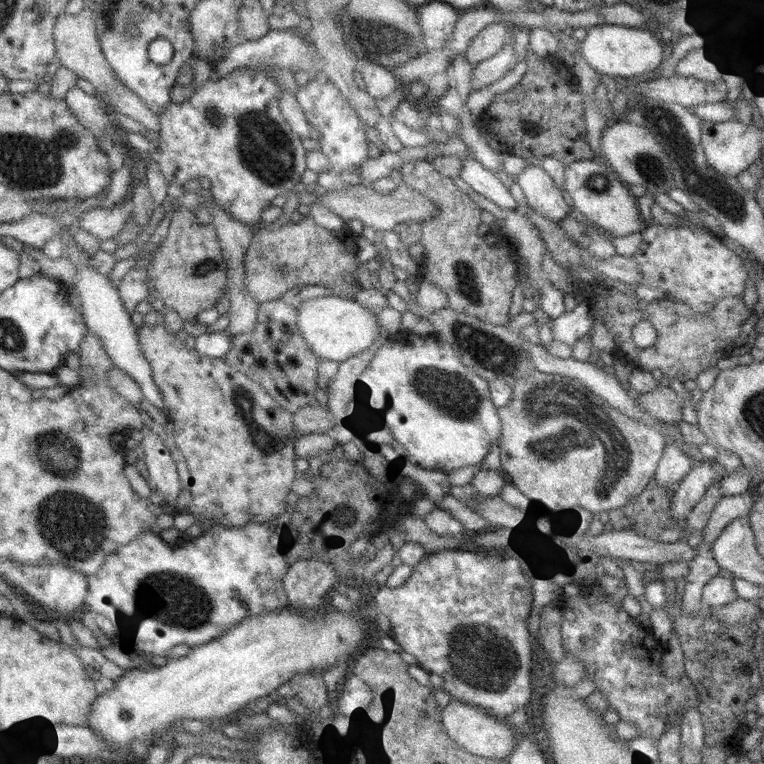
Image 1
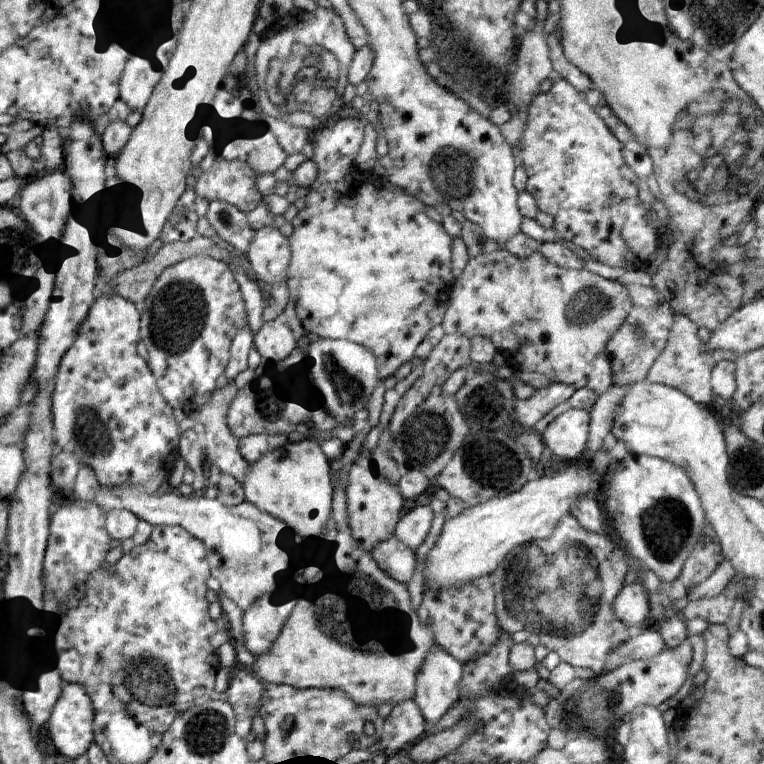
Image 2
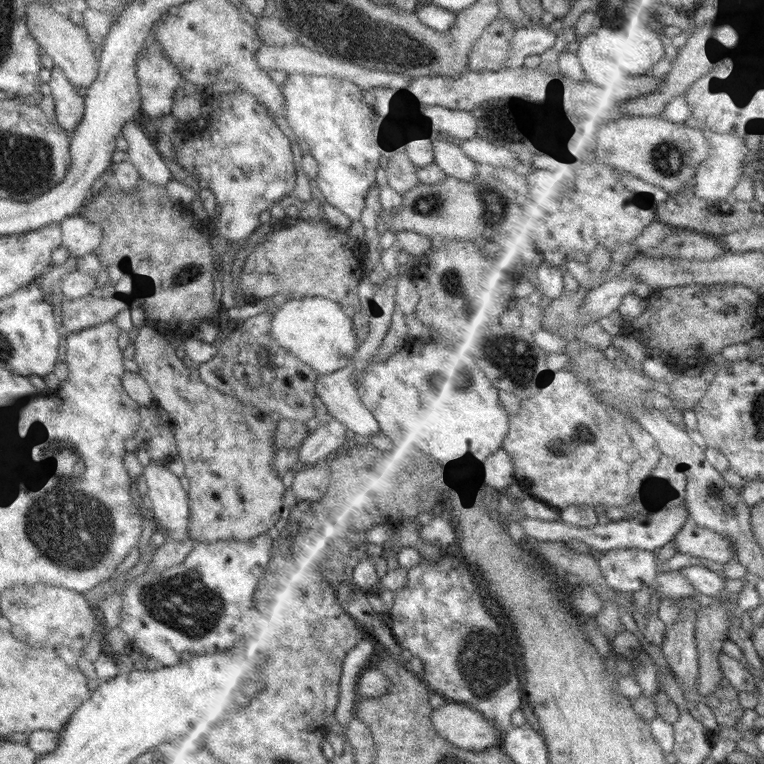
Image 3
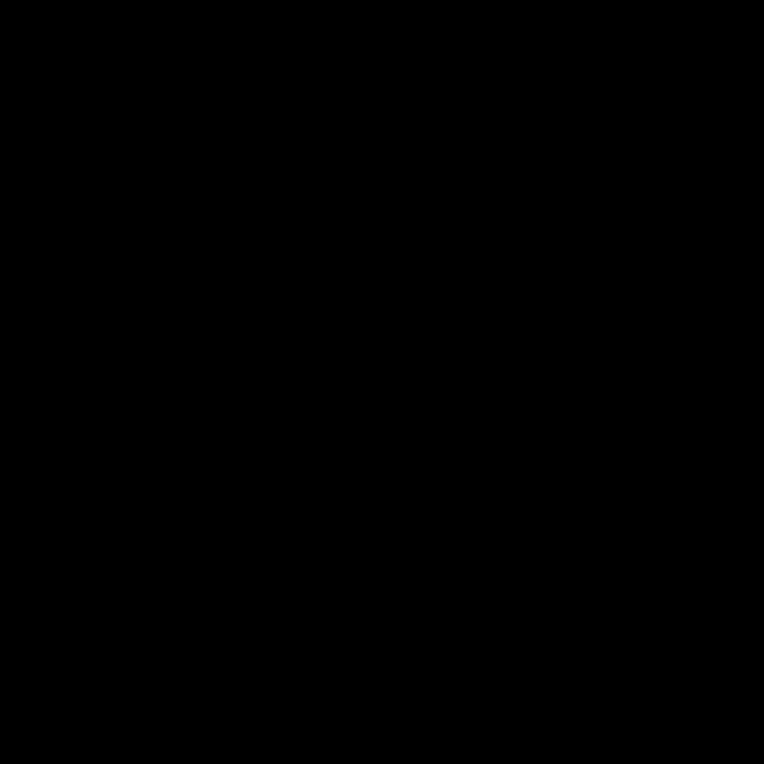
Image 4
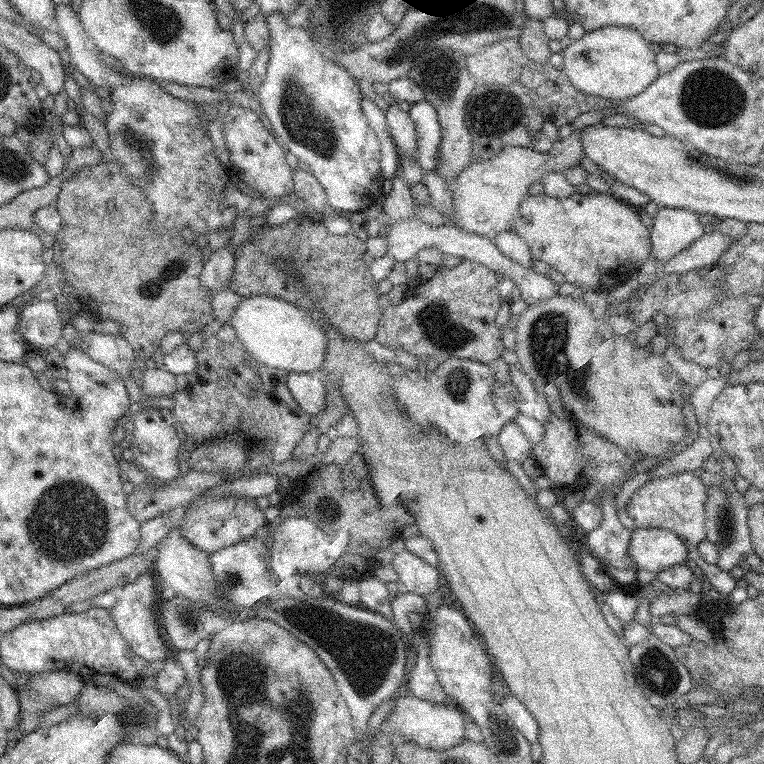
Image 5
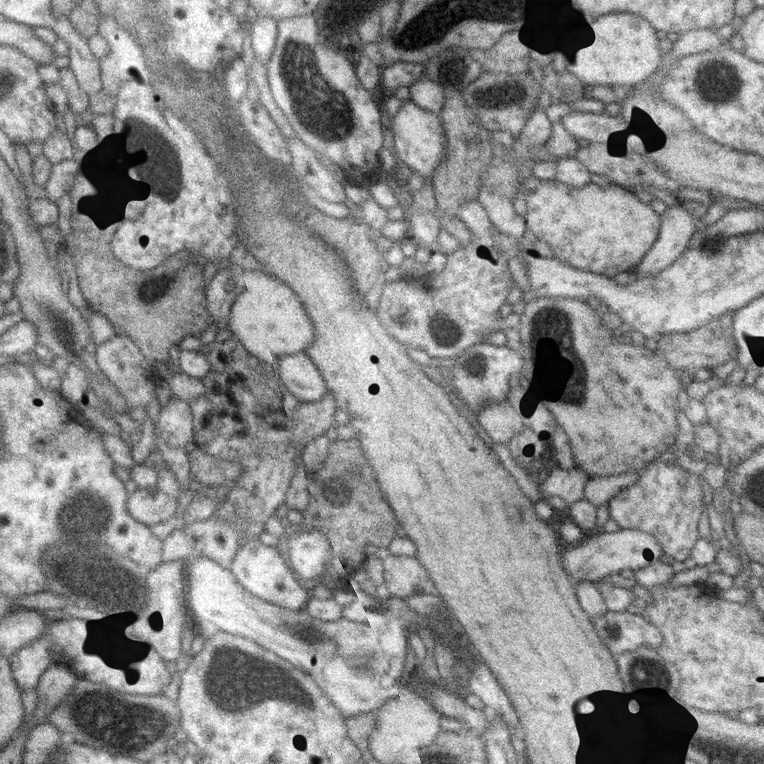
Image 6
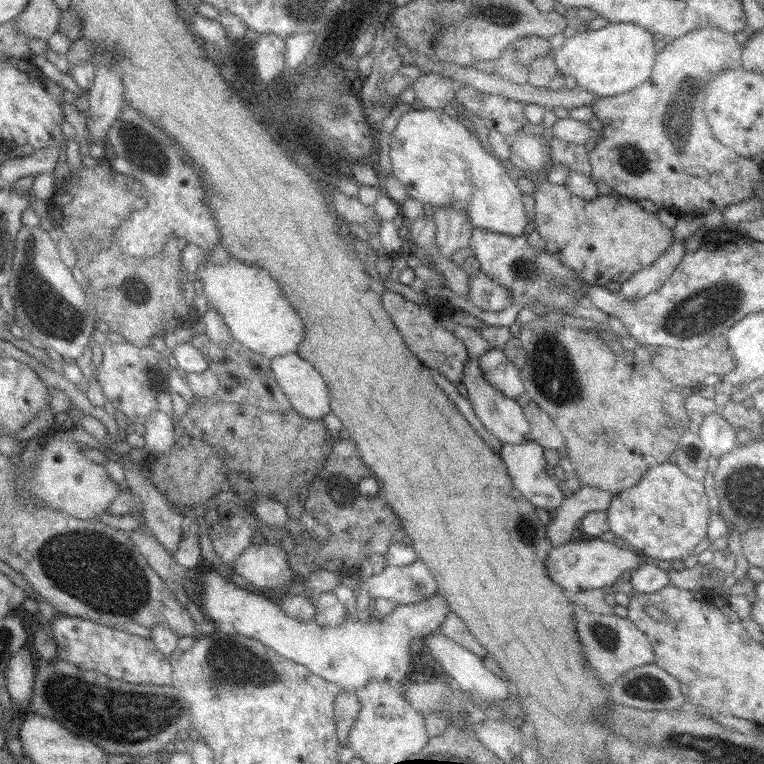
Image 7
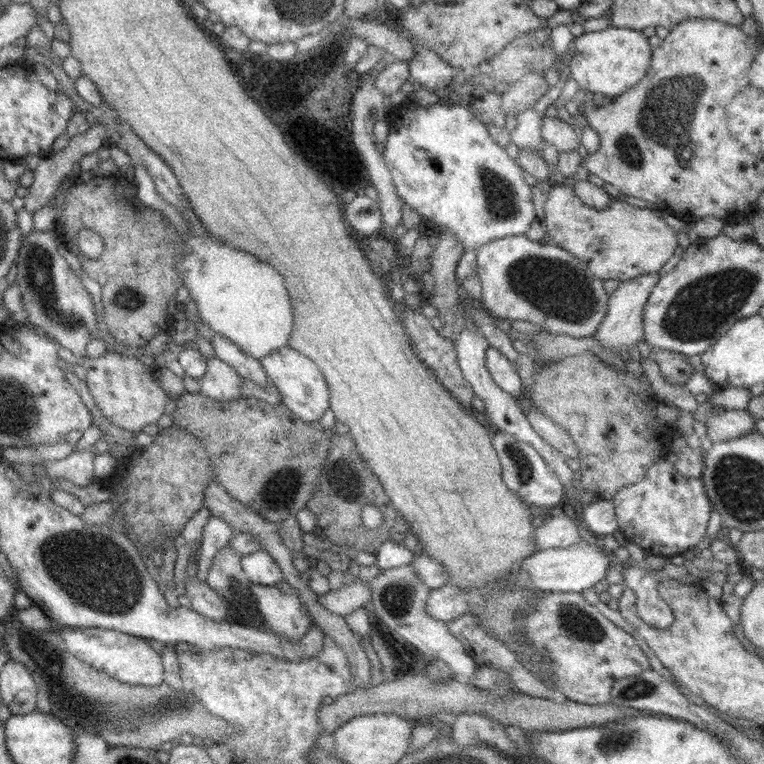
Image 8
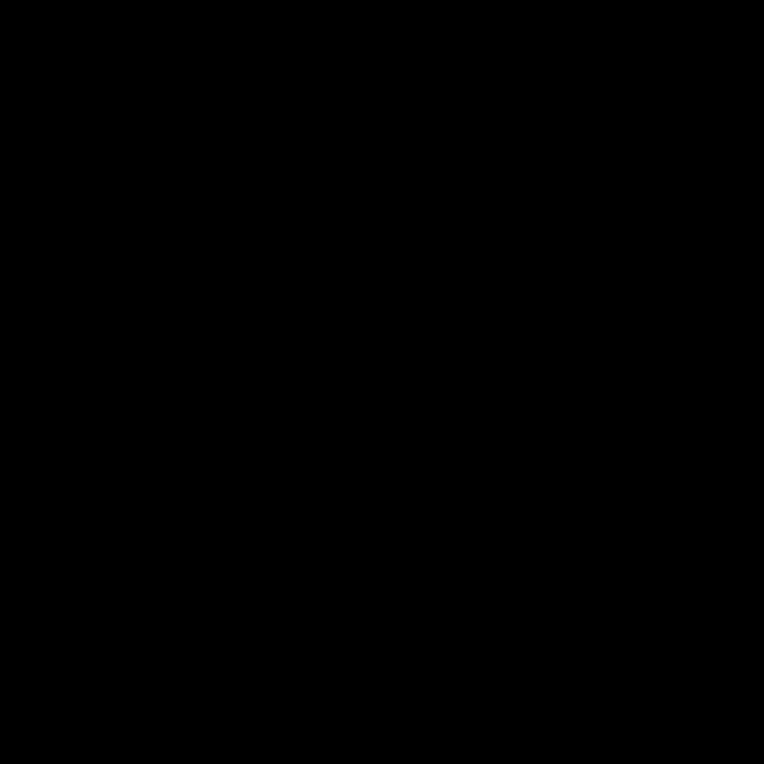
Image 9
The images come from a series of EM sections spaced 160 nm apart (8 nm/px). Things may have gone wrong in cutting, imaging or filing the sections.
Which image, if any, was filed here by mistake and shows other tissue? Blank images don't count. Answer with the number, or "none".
2

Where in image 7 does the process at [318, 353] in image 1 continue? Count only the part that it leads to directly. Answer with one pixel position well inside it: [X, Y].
[258, 317]

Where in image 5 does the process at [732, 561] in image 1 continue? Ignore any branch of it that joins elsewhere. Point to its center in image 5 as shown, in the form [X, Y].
[654, 551]

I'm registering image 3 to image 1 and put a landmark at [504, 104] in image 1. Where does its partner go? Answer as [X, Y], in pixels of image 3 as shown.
[501, 109]

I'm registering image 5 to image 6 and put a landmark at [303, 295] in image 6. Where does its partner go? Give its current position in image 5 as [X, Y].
[298, 309]

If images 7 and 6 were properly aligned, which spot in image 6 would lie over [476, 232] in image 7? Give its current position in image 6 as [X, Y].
[473, 224]

